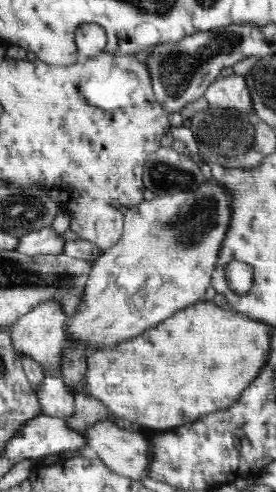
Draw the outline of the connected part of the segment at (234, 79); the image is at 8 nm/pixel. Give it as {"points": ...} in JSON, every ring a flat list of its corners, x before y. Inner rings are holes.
{"points":[[242,75,219,76,209,84,204,97,212,107,254,113,252,93]]}

